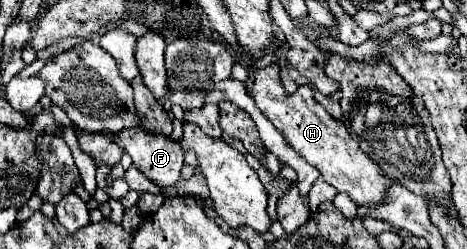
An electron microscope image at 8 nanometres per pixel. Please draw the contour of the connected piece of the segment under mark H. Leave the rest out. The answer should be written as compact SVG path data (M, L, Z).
M270 64L266 68L254 68L252 86L248 96L256 102L262 114L278 128L278 132L288 138L288 142L296 148L300 156L306 158L308 164L316 166L322 178L334 186L338 192L346 192L358 206L380 204L388 182L380 174L380 166L374 164L358 146L358 142L350 136L344 122L334 120L322 104L314 100L312 86L300 86L294 94L288 94L280 80L280 66Z

